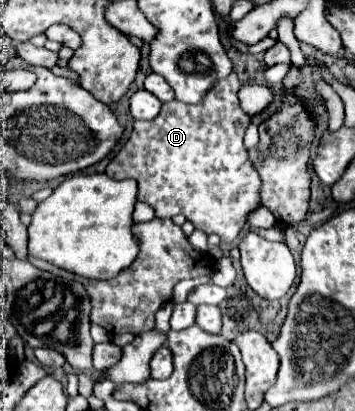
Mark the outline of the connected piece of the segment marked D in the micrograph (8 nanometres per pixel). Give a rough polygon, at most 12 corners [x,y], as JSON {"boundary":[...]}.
{"boundary":[[238,75],[136,121],[106,167],[222,243],[260,205]]}

